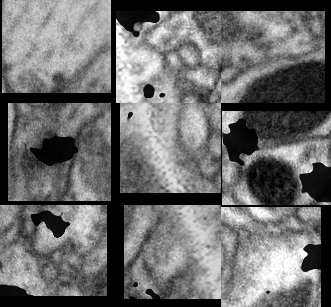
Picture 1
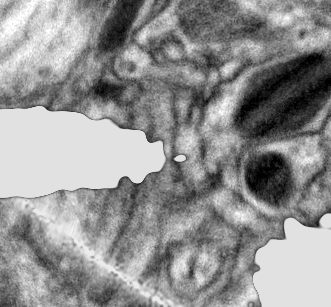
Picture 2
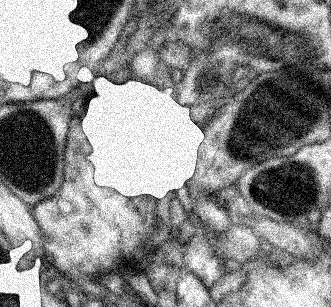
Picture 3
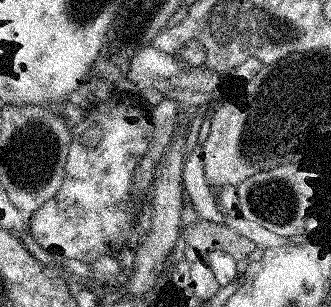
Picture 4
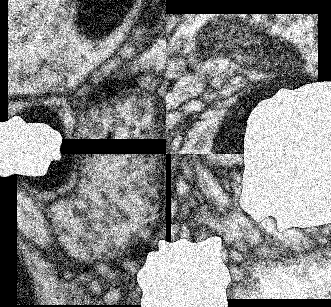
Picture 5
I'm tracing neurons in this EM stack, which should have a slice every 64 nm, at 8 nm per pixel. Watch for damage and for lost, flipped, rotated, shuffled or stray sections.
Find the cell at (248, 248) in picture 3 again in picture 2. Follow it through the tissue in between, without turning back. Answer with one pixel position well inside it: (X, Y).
(181, 220)

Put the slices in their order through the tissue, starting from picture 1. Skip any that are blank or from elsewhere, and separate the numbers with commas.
1, 2, 4, 5, 3

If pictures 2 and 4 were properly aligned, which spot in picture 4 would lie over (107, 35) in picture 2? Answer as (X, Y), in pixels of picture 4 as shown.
(115, 42)

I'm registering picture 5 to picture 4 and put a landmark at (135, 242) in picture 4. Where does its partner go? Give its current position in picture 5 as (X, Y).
(150, 241)

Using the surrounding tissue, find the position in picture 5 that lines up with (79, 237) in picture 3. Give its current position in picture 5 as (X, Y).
(98, 232)

